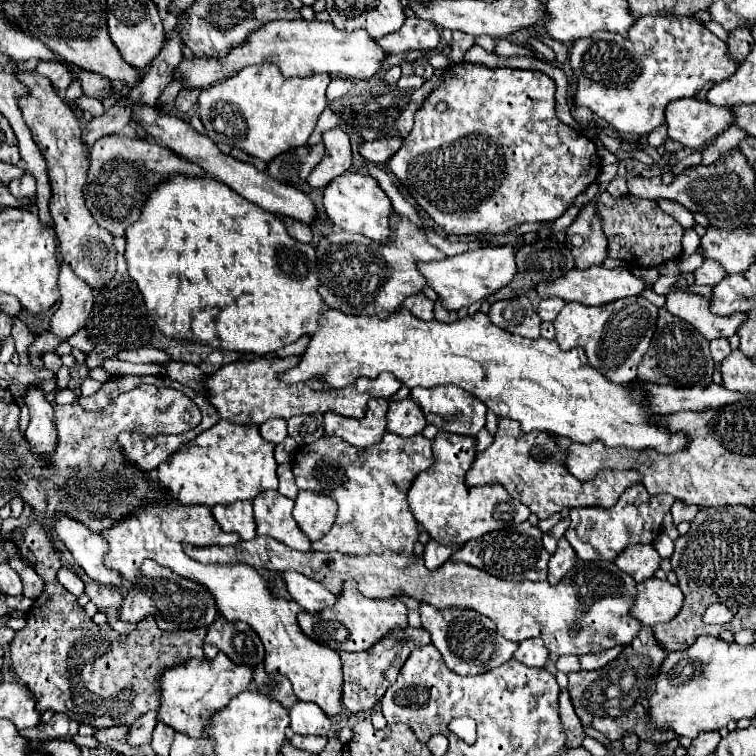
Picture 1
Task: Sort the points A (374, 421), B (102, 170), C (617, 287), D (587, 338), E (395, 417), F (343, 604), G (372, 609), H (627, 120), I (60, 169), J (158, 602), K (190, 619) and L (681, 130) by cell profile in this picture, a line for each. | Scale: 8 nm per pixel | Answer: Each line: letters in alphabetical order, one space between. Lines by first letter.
A
B
C
D
E
F G
H
I
J K
L

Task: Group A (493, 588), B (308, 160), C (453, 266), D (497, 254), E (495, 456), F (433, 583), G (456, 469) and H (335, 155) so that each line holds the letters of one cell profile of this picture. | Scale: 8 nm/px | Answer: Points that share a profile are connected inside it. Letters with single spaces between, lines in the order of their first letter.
A F
B
C D
E
G
H

